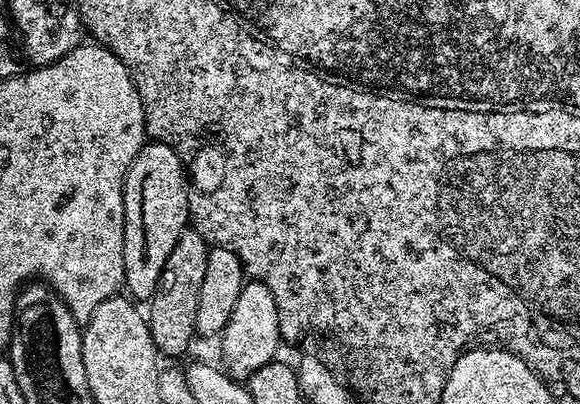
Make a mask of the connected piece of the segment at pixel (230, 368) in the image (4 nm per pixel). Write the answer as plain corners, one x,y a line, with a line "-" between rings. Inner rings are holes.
245,281
238,296
238,304
234,304
234,312
230,312
230,320
219,342
224,349
223,369
237,380
247,380
254,372
258,372
258,368
274,361
277,357
276,349
282,346
282,339
278,308
274,304
270,288
266,288
264,282

